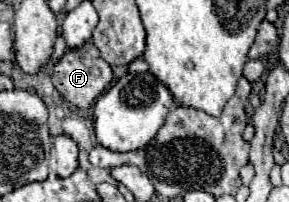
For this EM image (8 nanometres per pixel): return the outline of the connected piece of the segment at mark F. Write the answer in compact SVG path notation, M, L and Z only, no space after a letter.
M87 41L83 47L75 49L75 51L67 51L59 63L51 69L51 79L53 79L53 85L57 87L57 91L61 93L63 99L67 99L73 107L81 109L81 111L87 111L99 95L103 95L103 91L107 89L107 85L111 83L111 67L109 63L99 55L97 47Z

